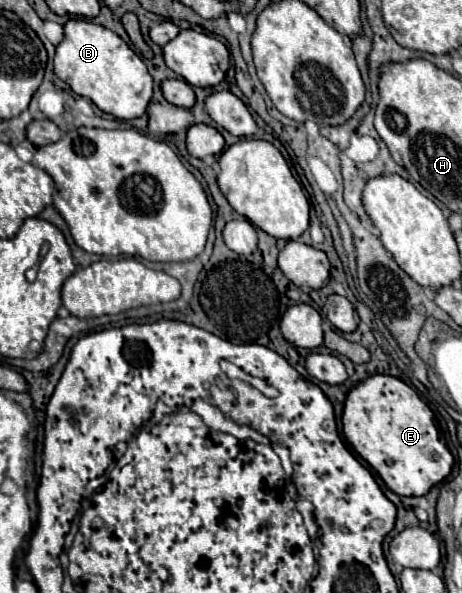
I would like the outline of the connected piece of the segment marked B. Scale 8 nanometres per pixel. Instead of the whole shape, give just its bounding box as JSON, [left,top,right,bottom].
[54,19,152,121]

